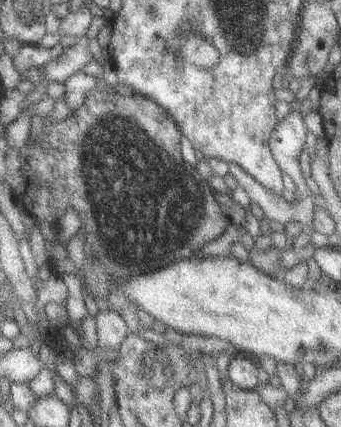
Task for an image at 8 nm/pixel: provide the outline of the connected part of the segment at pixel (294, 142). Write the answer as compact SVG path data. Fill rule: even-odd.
M293 108L283 119L276 122L268 140L273 161L279 171L293 181L301 197L311 195L298 164L299 156L305 147L305 134L302 117L299 111Z

